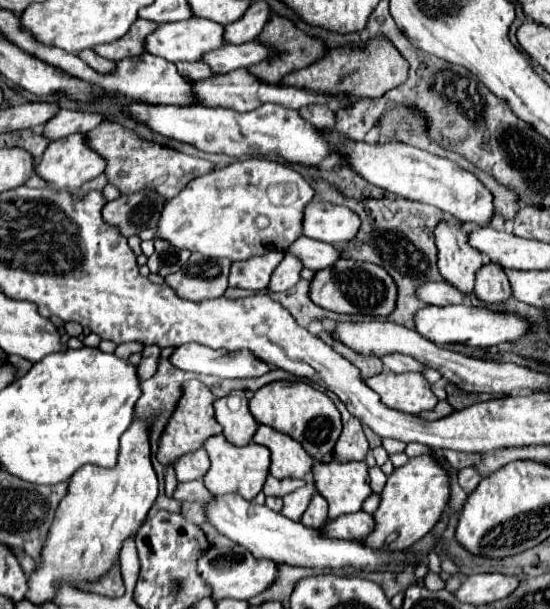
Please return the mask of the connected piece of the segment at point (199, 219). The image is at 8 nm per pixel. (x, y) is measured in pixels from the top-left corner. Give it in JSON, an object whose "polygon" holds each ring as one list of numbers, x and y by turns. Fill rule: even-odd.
{"polygon":[[247,158,243,162,233,162,225,168,213,170,201,178,191,180,175,198,165,204,161,212,161,222,157,234,169,240,177,248,187,248,191,252,201,252,207,258,229,258,229,260,249,260,253,256,263,256,271,250,285,250,297,236,301,236,301,216,305,204,315,198,315,190,309,182,291,166,267,160,267,158],[257,216,267,216,269,224,265,228,257,226]]}

